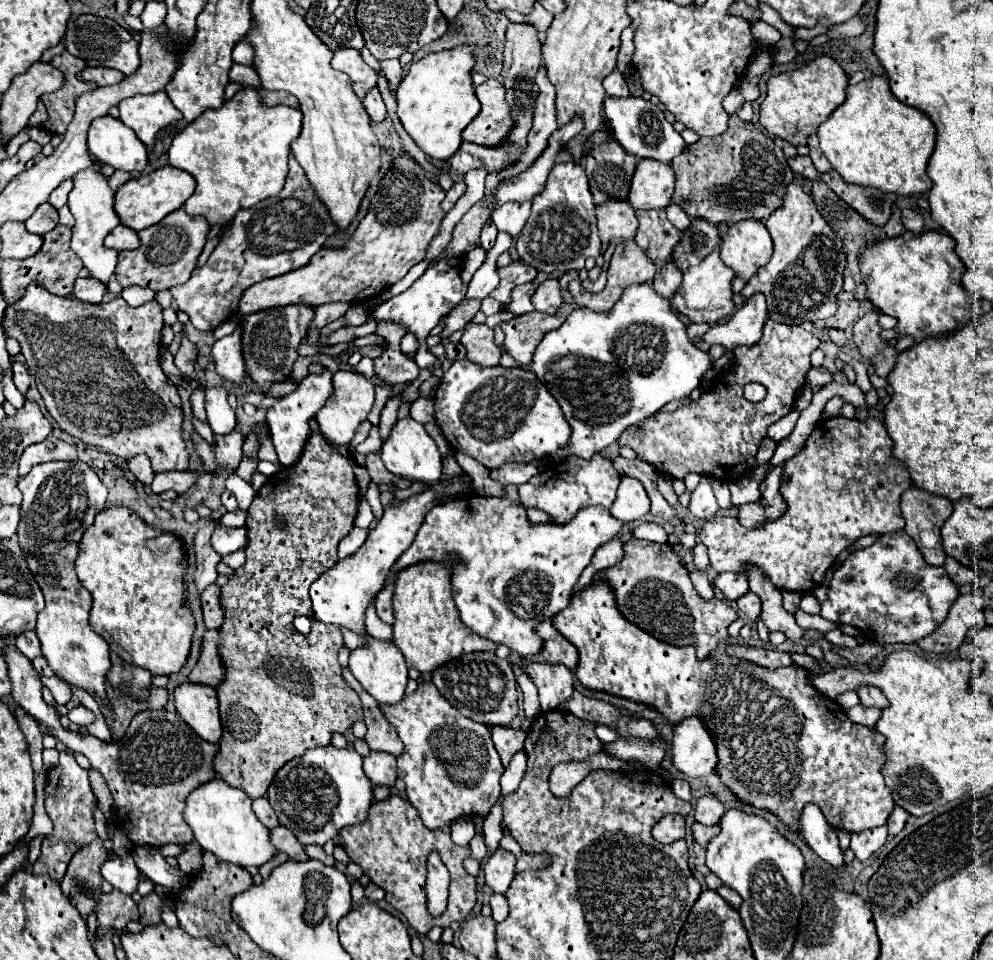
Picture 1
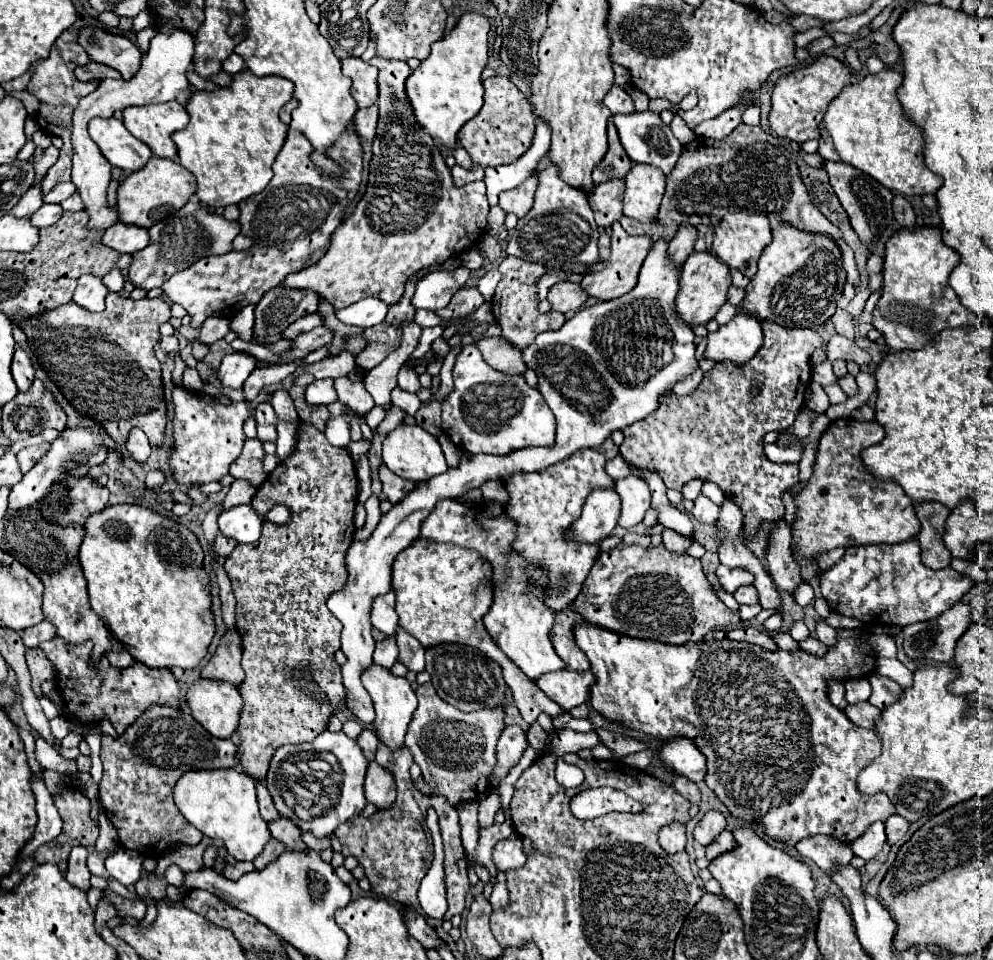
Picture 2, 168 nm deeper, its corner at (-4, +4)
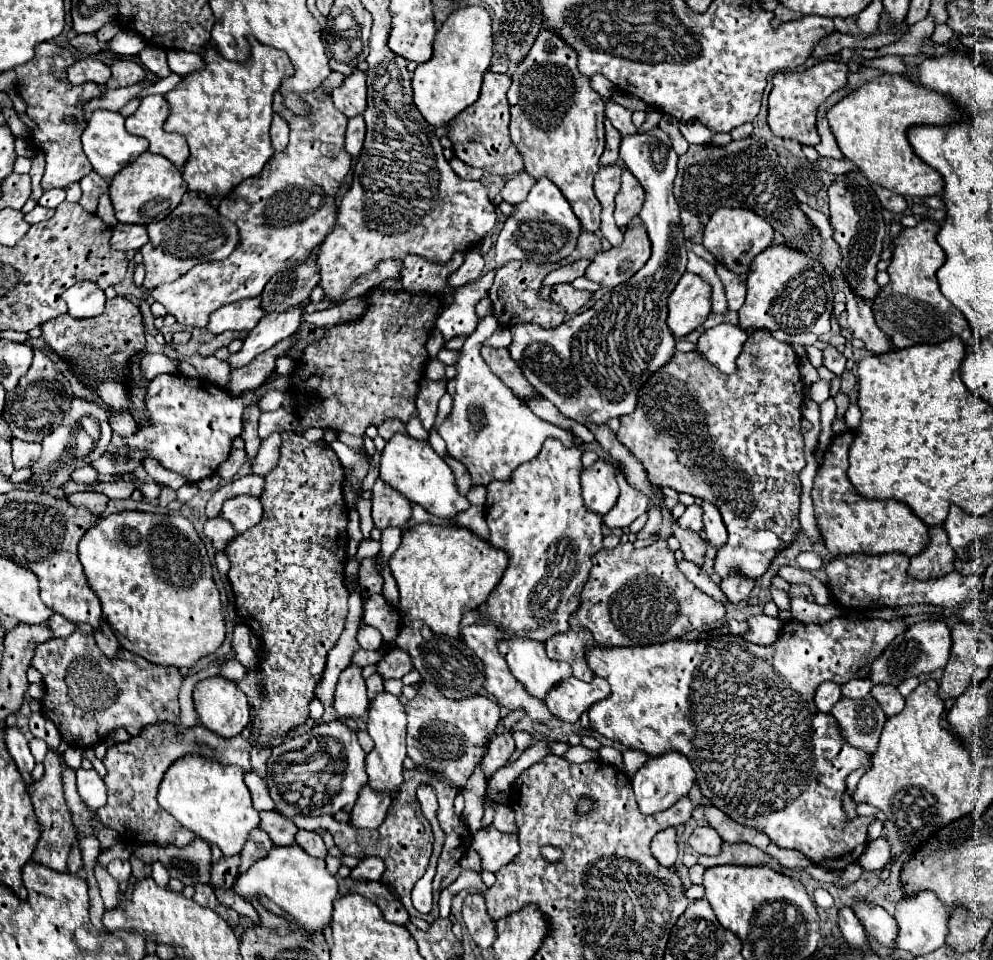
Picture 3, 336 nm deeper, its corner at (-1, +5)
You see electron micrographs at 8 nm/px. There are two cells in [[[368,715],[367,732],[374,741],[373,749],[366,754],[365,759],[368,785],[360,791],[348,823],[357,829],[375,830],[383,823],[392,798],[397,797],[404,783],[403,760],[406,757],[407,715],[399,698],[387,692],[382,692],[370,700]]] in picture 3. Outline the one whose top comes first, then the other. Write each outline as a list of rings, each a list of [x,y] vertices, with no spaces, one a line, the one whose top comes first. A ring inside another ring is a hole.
[[[382,692],[370,700],[368,715],[367,732],[374,741],[373,749],[366,754],[365,759],[368,784],[376,793],[384,793],[390,798],[395,798],[404,783],[403,760],[406,757],[407,715],[399,698],[387,692]]]
[[[368,784],[360,791],[348,823],[357,829],[378,829],[387,816],[391,803],[392,798],[384,793],[376,793]]]

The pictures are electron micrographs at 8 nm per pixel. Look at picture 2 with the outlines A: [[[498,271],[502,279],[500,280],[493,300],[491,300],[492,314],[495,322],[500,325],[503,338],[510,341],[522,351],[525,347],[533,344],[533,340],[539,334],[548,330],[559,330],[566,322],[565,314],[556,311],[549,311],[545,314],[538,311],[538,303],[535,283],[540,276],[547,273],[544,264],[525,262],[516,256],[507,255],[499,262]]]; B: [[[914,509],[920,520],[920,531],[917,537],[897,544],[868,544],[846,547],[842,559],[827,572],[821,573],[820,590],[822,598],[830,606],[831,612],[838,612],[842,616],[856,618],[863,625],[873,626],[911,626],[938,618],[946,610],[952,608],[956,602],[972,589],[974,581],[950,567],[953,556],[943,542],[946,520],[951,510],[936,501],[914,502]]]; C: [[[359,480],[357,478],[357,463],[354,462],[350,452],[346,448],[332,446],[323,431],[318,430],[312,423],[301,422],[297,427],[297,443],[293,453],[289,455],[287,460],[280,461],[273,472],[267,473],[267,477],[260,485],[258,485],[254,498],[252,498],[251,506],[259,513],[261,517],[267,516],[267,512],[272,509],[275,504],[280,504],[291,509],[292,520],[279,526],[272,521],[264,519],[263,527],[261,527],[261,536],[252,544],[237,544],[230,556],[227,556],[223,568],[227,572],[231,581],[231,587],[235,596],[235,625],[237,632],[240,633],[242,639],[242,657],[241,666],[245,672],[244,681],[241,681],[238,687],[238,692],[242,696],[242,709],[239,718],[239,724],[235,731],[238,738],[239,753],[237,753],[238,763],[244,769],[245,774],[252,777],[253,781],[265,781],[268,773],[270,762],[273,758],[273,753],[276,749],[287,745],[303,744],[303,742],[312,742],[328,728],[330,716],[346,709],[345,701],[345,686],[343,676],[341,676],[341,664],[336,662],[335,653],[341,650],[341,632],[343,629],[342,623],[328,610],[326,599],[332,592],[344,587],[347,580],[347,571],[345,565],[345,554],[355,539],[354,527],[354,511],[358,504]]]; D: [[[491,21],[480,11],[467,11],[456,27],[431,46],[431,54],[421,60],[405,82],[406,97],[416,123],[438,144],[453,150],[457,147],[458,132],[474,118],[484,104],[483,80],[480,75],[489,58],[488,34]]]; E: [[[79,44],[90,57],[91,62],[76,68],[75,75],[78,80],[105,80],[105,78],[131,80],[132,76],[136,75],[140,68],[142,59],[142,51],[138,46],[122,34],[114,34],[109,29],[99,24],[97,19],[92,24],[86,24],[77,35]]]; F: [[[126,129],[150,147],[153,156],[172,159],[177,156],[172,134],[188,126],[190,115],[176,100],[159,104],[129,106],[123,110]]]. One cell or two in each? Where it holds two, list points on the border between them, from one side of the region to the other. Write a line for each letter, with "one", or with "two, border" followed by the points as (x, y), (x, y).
A: one
B: two, border (917, 537), (920, 558), (926, 565), (933, 569), (949, 567)
C: one
D: one
E: two, border (91, 61), (97, 61), (113, 67), (120, 74), (121, 78)
F: one

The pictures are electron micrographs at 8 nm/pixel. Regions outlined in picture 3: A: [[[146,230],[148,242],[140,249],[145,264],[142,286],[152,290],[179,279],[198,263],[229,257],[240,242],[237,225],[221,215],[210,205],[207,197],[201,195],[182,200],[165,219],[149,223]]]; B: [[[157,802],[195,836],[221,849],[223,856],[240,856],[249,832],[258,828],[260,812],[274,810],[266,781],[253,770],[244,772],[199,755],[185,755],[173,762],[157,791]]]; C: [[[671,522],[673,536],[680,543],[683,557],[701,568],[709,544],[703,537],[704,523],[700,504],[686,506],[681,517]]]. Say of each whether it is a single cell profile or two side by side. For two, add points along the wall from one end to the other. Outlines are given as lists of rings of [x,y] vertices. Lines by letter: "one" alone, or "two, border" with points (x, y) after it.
A: one
B: two, border (244, 772), (243, 782), (251, 797), (251, 804), (259, 812)
C: two, border (676, 520), (682, 528), (702, 534)

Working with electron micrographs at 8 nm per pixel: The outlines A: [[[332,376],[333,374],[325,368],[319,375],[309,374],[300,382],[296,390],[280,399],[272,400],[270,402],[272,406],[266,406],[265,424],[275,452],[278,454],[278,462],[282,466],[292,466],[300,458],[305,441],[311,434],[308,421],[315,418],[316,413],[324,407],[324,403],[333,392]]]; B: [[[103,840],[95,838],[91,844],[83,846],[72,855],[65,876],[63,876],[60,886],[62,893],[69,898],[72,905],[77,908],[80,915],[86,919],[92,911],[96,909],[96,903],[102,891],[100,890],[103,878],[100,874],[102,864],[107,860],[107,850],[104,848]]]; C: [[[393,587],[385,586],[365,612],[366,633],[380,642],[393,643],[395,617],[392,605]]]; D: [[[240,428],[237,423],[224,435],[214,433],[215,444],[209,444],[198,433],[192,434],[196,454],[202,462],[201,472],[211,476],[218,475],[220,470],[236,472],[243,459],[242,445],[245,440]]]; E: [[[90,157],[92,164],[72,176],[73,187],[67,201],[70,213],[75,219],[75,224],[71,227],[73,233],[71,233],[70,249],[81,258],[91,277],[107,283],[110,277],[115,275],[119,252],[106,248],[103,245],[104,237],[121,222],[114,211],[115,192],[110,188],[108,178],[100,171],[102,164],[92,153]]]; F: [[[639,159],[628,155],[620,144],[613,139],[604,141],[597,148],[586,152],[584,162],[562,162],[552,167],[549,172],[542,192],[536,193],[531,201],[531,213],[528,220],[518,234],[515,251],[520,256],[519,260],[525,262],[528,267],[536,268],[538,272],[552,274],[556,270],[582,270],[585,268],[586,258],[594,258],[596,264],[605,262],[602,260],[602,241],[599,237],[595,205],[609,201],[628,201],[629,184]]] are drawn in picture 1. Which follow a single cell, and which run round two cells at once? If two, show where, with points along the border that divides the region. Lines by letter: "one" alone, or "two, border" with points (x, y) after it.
A: one
B: one
C: two, border (374, 602), (373, 606), (376, 617), (392, 627)
D: one
E: one
F: two, border (582, 163), (588, 181), (588, 189), (595, 204)

